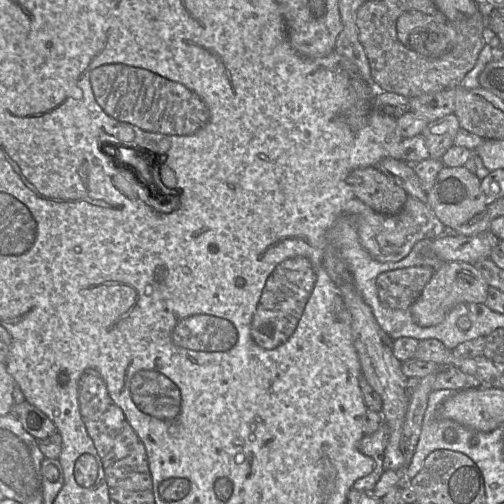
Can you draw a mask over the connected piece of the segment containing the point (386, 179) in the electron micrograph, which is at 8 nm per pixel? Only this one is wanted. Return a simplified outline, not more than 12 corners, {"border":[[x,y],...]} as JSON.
{"border":[[375,166],[351,171],[355,197],[374,211],[399,213],[408,198]]}

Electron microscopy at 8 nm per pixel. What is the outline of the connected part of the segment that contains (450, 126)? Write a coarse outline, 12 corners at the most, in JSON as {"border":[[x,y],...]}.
{"border":[[454,113],[421,132],[429,158],[441,159],[460,128]]}

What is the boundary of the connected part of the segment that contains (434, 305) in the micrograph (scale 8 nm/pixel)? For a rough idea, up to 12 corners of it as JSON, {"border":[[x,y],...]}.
{"border":[[441,263],[411,305],[422,327],[460,303],[484,303],[488,283],[474,264]]}

